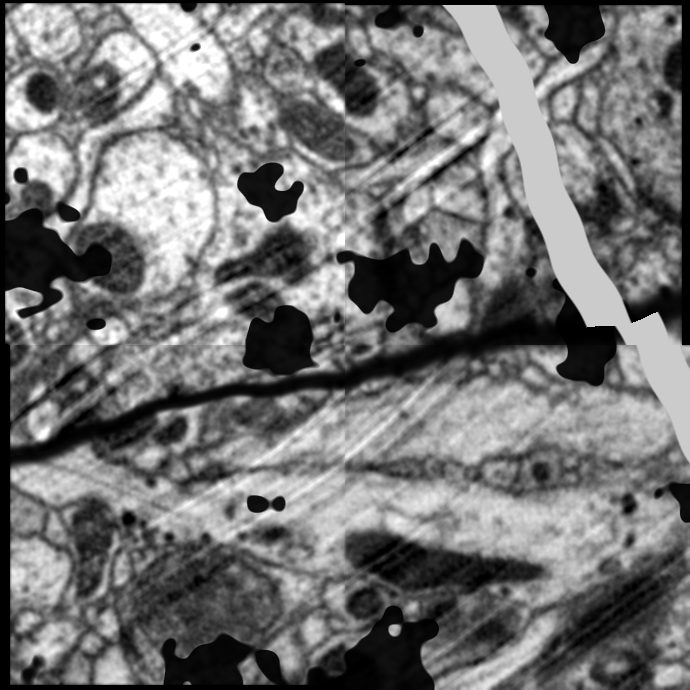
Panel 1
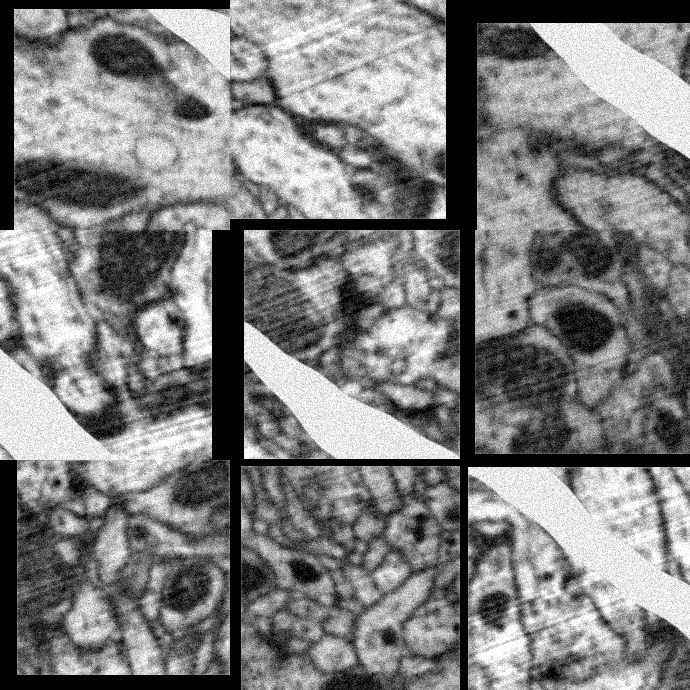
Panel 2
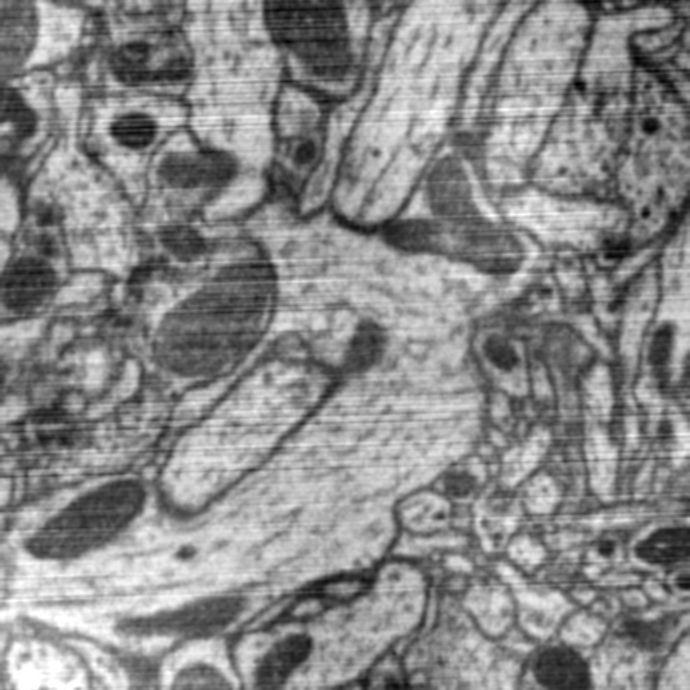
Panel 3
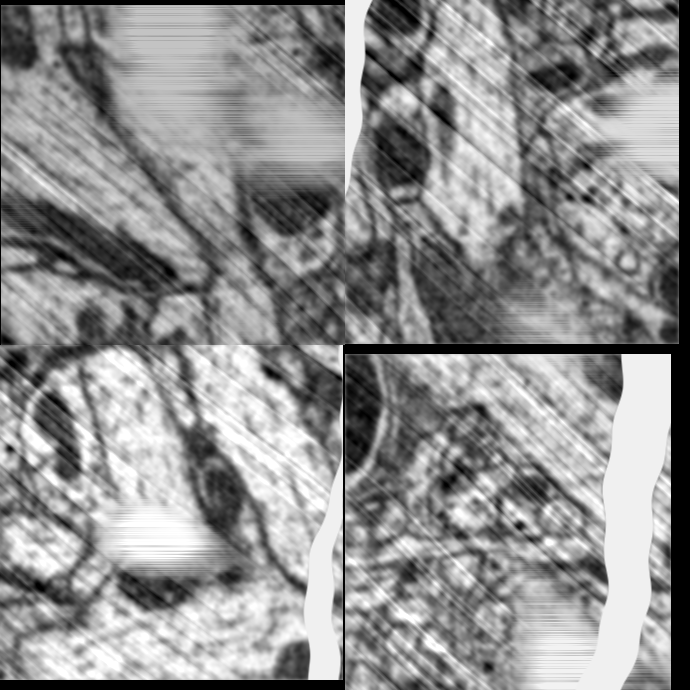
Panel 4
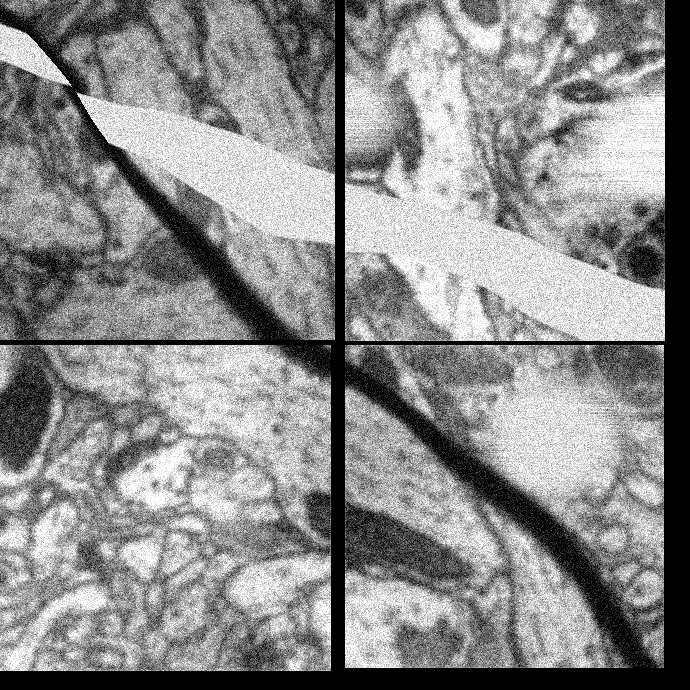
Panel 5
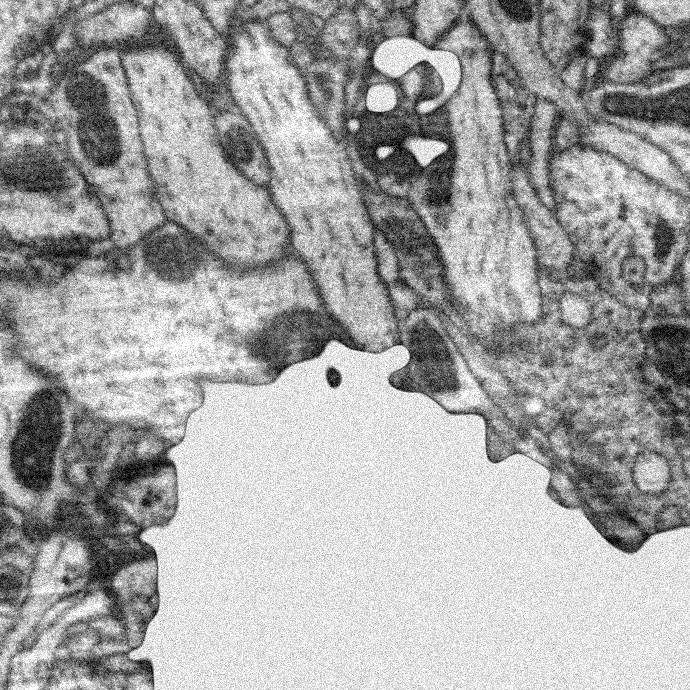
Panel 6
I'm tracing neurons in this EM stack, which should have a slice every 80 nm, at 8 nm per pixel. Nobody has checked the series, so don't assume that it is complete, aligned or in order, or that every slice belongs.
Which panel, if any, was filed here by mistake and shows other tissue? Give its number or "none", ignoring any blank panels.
1

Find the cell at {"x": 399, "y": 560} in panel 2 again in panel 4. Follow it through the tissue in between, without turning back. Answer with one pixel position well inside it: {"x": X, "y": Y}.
{"x": 463, "y": 571}

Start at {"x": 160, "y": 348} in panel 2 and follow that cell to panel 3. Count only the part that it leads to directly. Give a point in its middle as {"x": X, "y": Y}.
{"x": 295, "y": 112}

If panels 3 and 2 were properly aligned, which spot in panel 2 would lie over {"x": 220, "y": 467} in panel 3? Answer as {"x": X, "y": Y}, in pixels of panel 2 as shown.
{"x": 20, "y": 20}

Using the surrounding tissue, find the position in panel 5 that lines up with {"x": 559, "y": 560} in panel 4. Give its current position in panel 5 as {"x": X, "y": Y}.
{"x": 251, "y": 531}

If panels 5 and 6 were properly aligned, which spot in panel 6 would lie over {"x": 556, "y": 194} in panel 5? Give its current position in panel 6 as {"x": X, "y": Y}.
{"x": 579, "y": 218}

